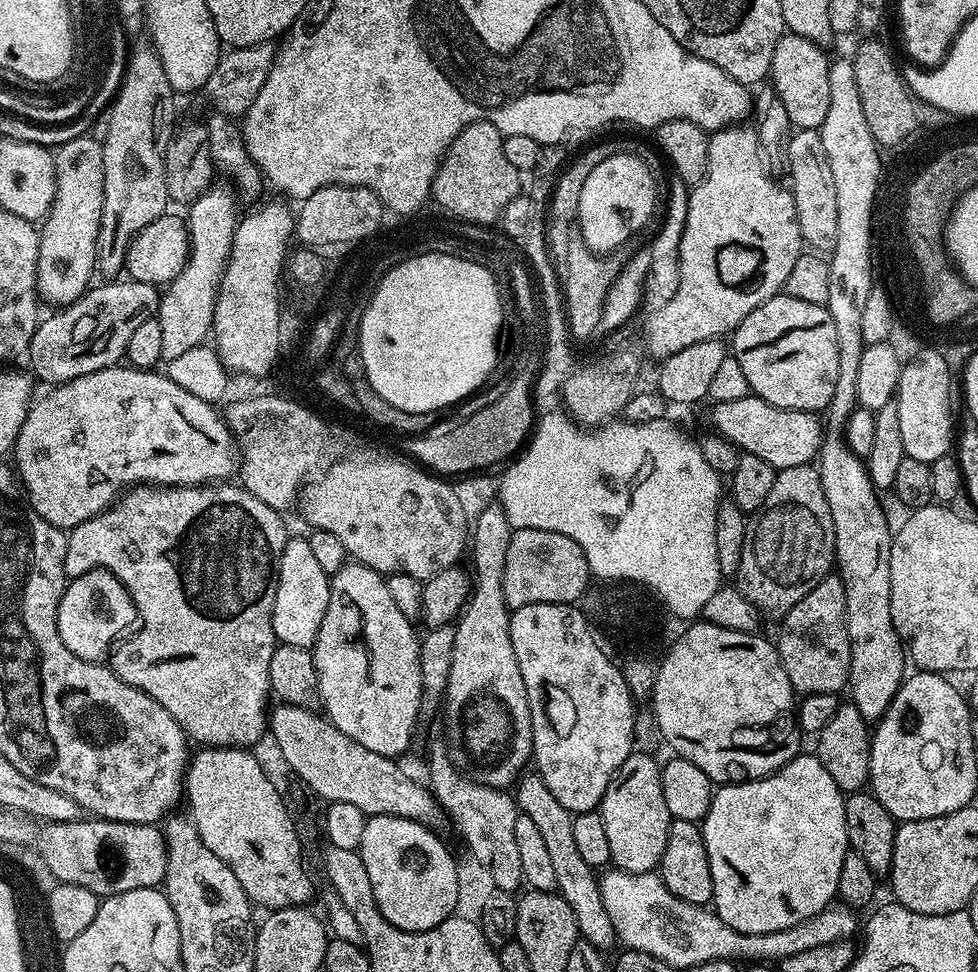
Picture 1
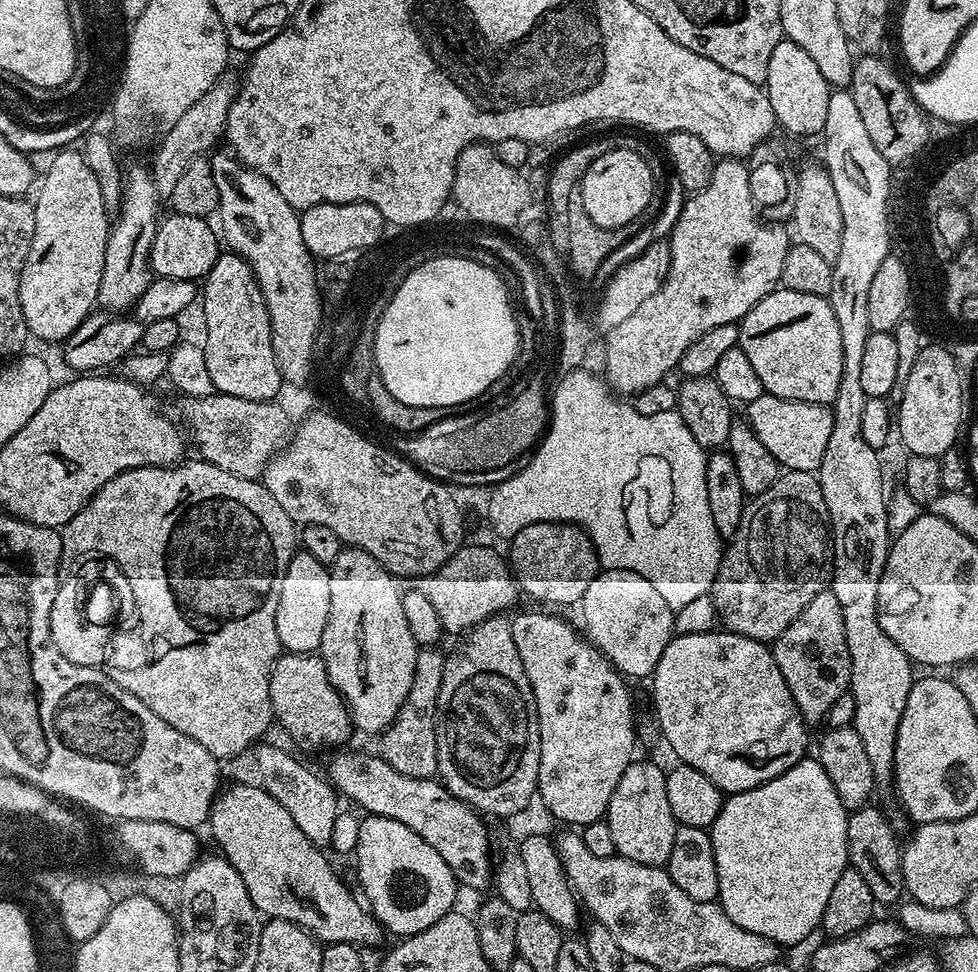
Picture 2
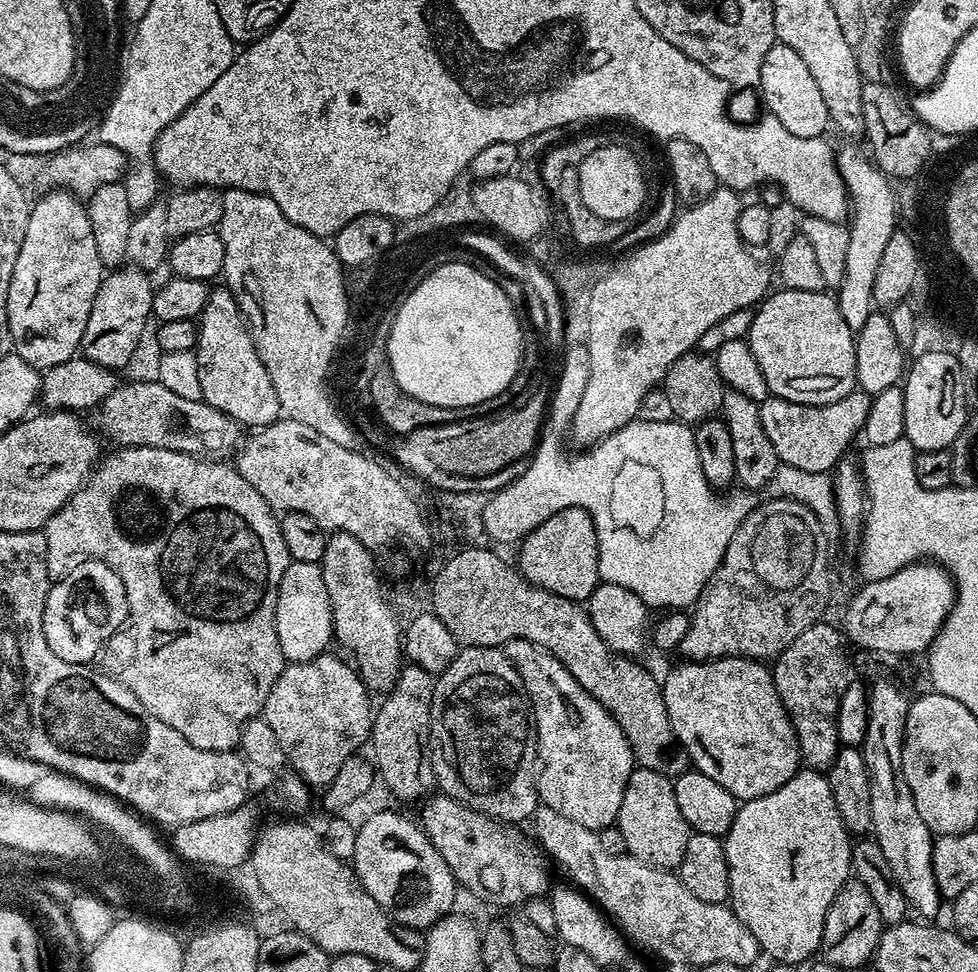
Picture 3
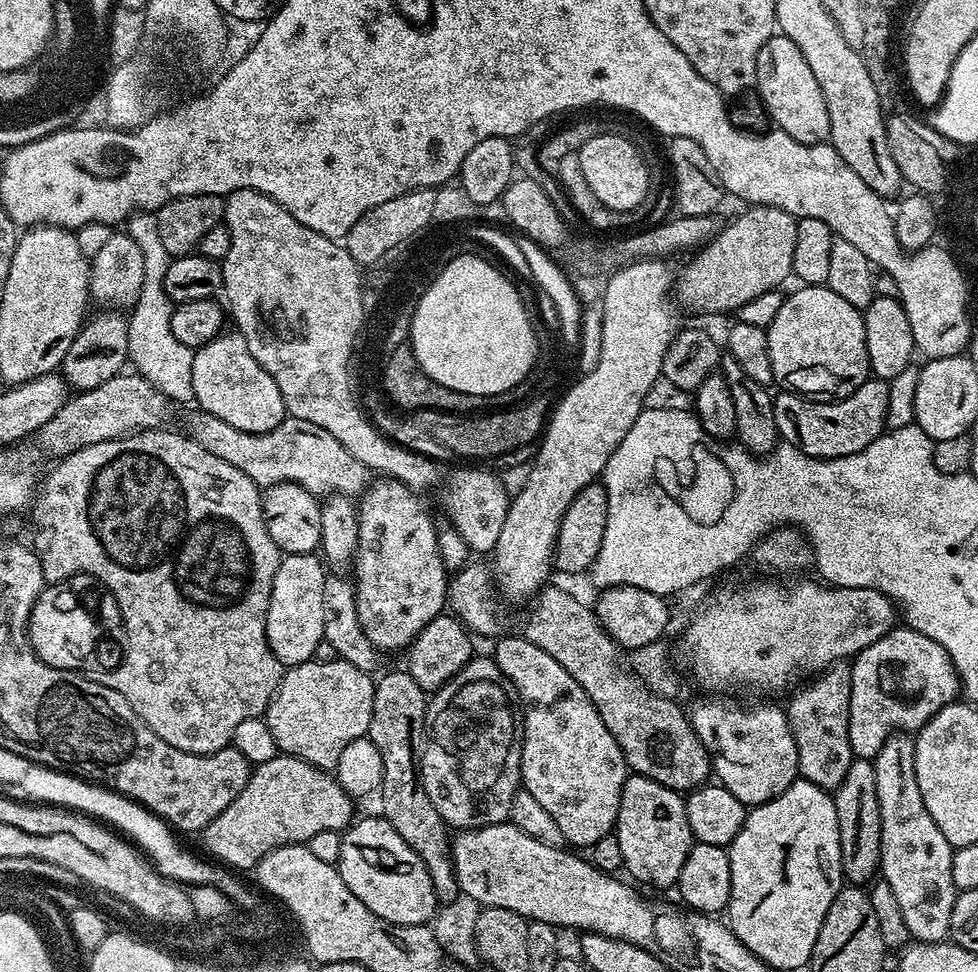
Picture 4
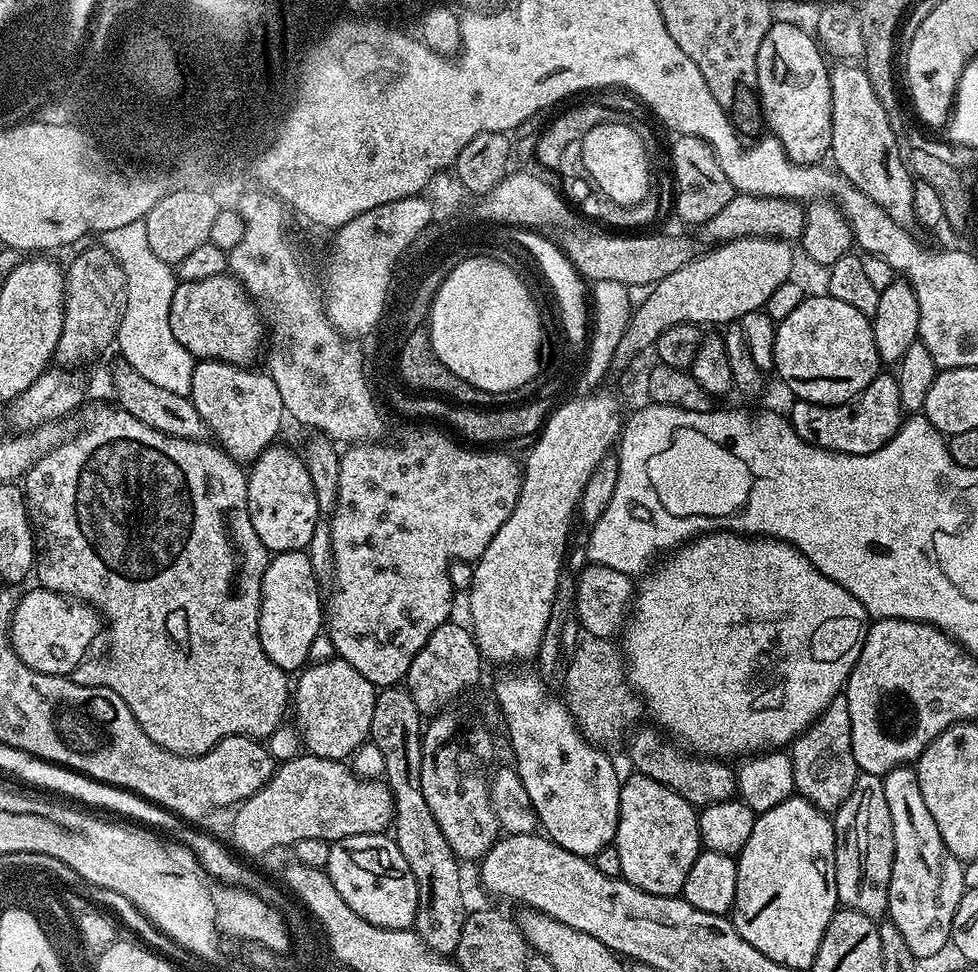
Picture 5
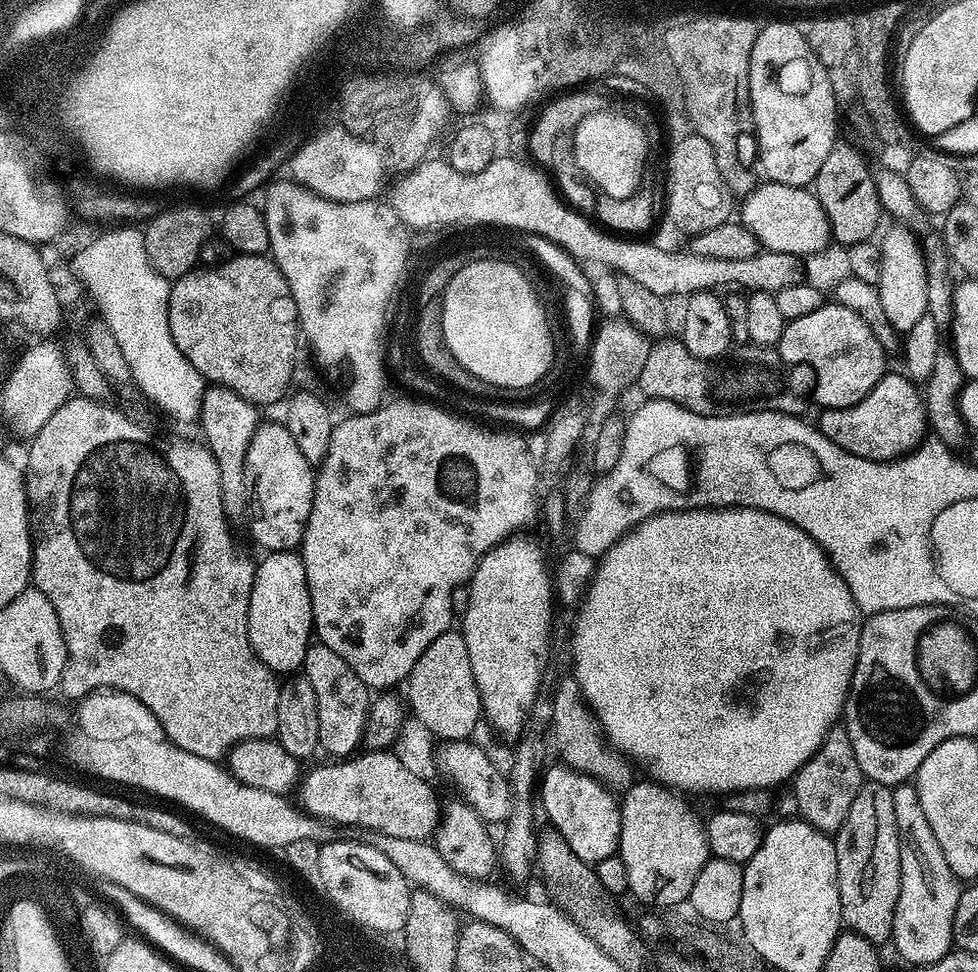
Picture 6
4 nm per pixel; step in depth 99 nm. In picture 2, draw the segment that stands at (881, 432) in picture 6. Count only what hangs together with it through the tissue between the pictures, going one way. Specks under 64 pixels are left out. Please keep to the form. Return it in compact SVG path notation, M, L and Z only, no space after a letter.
M762 395L754 398L746 406L746 421L752 428L754 434L758 436L766 449L777 460L781 469L790 472L810 472L815 473L822 462L822 454L826 454L826 445L830 443L830 430L834 430L834 418L832 409L826 404L815 404L814 402L802 402L801 400L787 400L777 396Z

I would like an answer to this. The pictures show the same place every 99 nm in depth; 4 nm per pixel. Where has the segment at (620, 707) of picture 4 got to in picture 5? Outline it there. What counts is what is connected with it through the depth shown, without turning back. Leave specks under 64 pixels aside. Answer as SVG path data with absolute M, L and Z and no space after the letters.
M647 727L638 729L628 740L628 756L632 759L633 766L636 767L633 769L639 775L654 778L654 782L662 782L662 786L666 786L670 790L674 790L674 794L686 798L686 802L690 802L692 807L697 810L710 806L714 802L726 802L727 800L737 799L736 773L731 767L728 769L724 765L727 763L718 758L693 754L691 751L677 746L667 735L661 734L655 727Z

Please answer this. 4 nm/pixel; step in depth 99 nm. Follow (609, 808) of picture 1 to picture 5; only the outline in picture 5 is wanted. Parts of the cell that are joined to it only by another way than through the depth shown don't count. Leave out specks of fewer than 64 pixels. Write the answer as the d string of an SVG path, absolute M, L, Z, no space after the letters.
M632 774L620 786L620 817L614 847L622 861L620 876L655 896L680 896L686 874L702 851L700 818L686 798L654 778Z

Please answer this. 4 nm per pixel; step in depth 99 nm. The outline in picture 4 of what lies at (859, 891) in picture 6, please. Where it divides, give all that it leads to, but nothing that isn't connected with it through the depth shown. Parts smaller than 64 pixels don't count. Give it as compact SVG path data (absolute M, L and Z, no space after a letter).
M853 759L850 770L846 770L846 778L842 778L842 786L834 789L834 799L838 814L845 881L852 886L867 885L877 875L880 866L880 839L882 838L875 763L872 760Z

